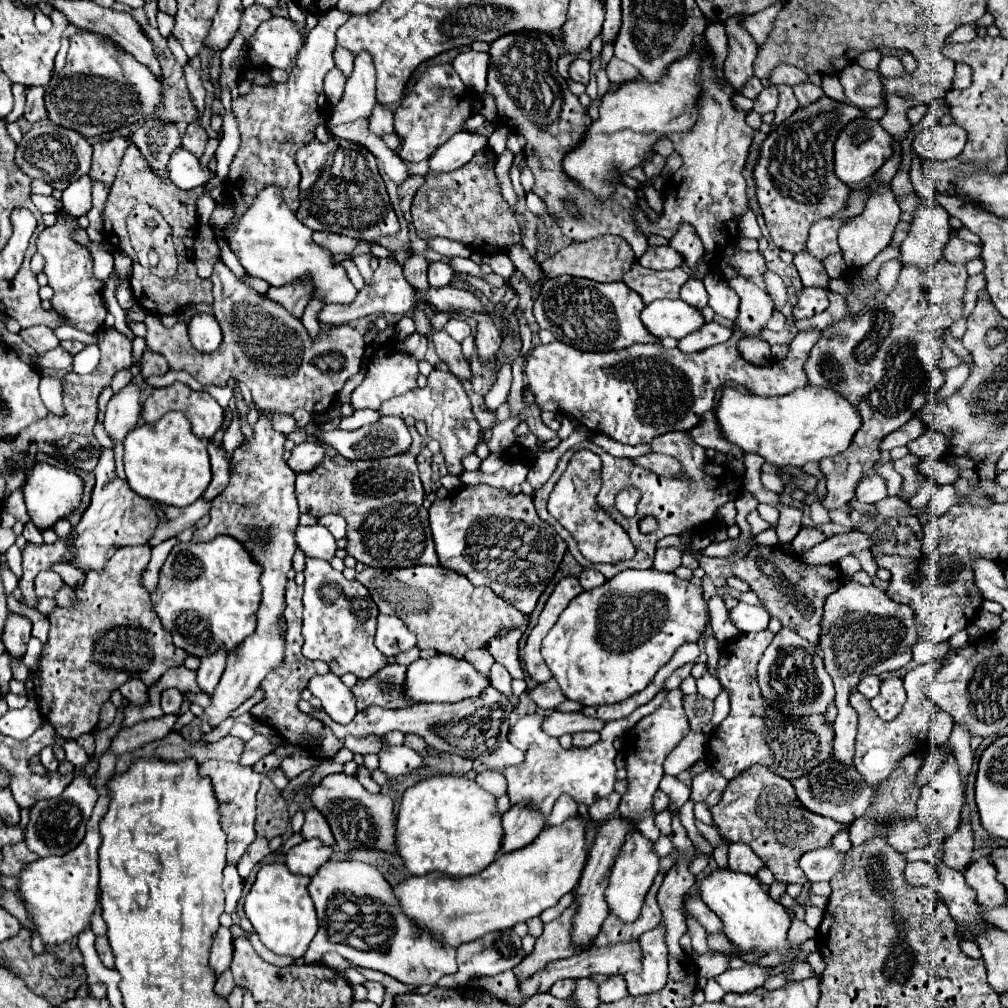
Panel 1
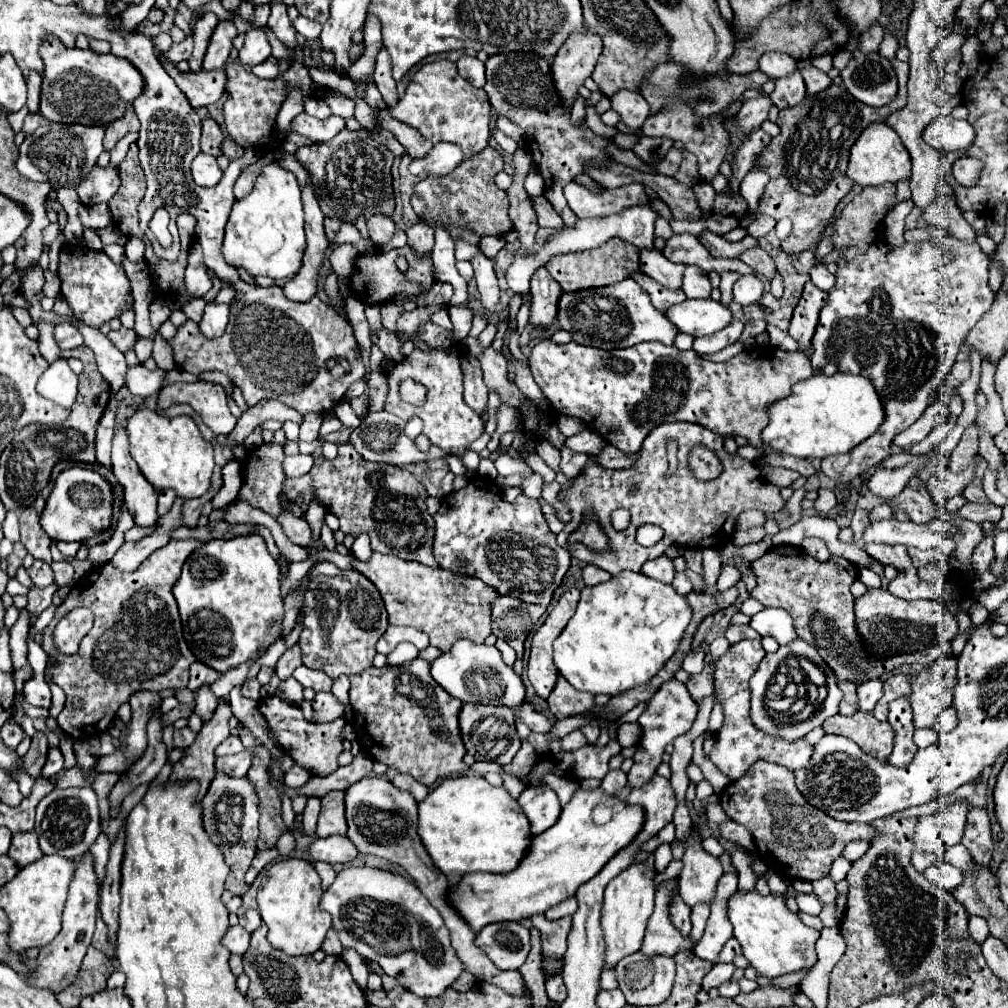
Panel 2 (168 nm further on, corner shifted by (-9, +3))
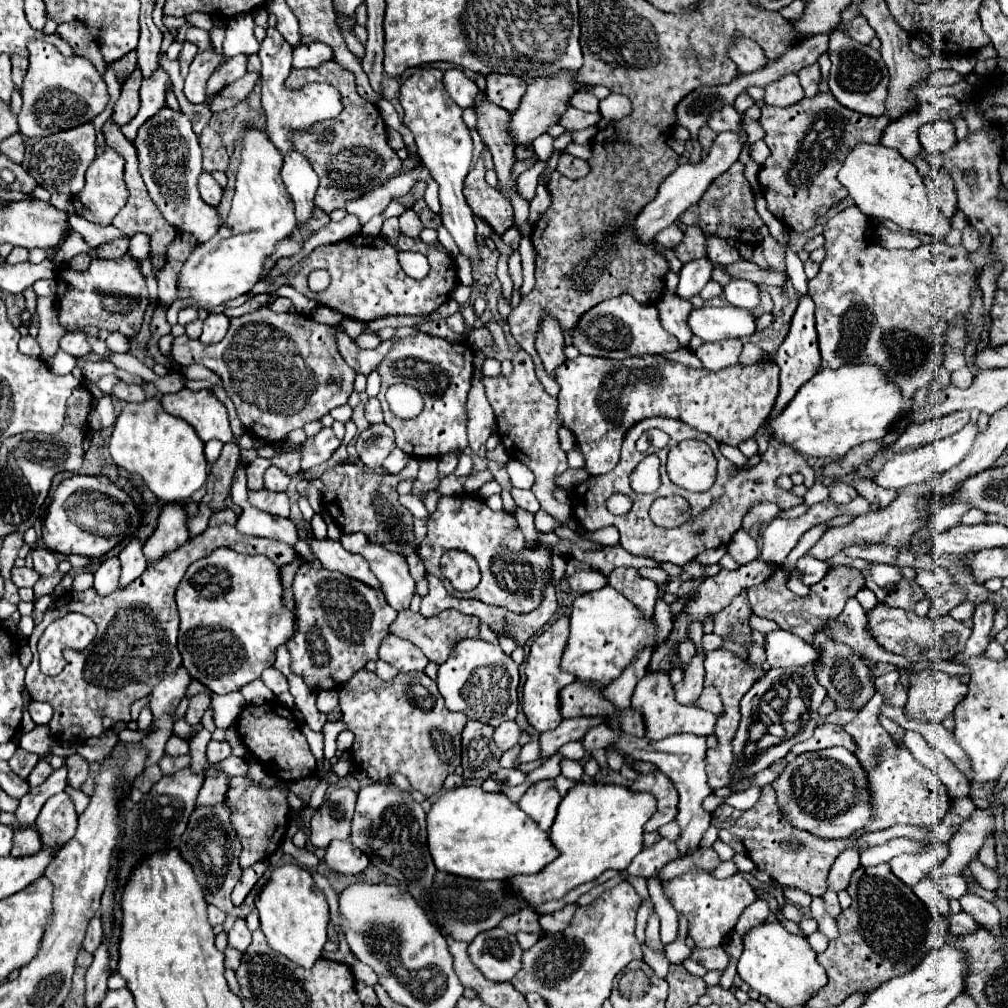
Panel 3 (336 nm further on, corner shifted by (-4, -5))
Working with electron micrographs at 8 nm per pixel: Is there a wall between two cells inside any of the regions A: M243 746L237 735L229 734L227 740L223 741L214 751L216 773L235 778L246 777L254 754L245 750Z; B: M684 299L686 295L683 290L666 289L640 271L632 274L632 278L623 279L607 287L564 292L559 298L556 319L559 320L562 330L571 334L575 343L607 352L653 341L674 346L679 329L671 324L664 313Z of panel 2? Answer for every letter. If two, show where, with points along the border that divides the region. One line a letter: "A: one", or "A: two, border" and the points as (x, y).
A: two, border (244, 750), (233, 754), (216, 756)
B: two, border (631, 278), (648, 294), (650, 302), (663, 314)

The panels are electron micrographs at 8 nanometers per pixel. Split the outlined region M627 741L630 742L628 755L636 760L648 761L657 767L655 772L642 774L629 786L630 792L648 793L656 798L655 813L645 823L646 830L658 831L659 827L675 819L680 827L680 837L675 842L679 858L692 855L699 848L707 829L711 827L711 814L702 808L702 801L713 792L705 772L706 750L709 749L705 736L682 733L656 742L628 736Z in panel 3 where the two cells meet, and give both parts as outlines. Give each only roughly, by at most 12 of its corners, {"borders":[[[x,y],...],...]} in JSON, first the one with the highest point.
{"borders":[[[628,736],[628,755],[674,782],[679,858],[699,848],[713,792],[705,772],[705,736],[656,742]],[[660,770],[642,774],[633,793],[656,798],[648,832],[670,823],[678,813],[679,793]]]}

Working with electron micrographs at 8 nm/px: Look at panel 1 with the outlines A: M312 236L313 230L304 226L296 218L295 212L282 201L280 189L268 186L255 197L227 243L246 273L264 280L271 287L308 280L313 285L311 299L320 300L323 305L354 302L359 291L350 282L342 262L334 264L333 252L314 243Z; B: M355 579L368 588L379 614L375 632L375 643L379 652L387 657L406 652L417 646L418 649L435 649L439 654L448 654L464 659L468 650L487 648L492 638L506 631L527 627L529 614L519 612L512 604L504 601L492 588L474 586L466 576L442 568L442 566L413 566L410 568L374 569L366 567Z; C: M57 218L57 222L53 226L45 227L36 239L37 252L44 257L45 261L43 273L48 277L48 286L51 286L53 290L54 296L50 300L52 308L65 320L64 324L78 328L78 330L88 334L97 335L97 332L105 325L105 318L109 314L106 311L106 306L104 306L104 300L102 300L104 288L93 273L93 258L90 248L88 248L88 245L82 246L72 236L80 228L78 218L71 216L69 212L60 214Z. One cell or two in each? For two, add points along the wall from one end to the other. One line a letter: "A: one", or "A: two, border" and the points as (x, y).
A: one
B: two, border (379, 613), (395, 614), (415, 636), (417, 645)
C: one

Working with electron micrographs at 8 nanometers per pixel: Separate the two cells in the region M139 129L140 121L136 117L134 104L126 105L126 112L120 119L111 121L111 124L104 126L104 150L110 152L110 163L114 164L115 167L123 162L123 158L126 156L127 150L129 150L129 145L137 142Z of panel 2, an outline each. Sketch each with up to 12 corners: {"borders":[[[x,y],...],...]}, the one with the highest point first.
{"borders":[[[134,104],[104,126],[104,150],[113,150],[129,132],[139,132]],[[138,132],[121,137],[110,151],[110,163],[118,167],[129,145],[136,143]]]}

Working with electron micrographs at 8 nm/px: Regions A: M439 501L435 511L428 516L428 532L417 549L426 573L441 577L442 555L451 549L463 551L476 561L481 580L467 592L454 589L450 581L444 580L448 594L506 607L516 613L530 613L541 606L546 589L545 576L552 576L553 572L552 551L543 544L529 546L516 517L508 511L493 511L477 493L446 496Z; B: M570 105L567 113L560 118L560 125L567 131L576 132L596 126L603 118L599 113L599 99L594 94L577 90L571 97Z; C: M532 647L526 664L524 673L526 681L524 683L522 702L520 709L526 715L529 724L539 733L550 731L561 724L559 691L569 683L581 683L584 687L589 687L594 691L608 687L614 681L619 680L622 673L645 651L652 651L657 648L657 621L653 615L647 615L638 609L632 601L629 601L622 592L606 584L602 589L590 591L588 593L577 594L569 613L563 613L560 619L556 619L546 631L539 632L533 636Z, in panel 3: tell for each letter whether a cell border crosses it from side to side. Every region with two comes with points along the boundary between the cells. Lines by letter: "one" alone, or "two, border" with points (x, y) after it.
A: one
B: two, border (571, 106), (582, 111), (598, 112)
C: two, border (568, 613), (568, 635), (561, 652), (558, 667), (565, 671), (573, 681)

